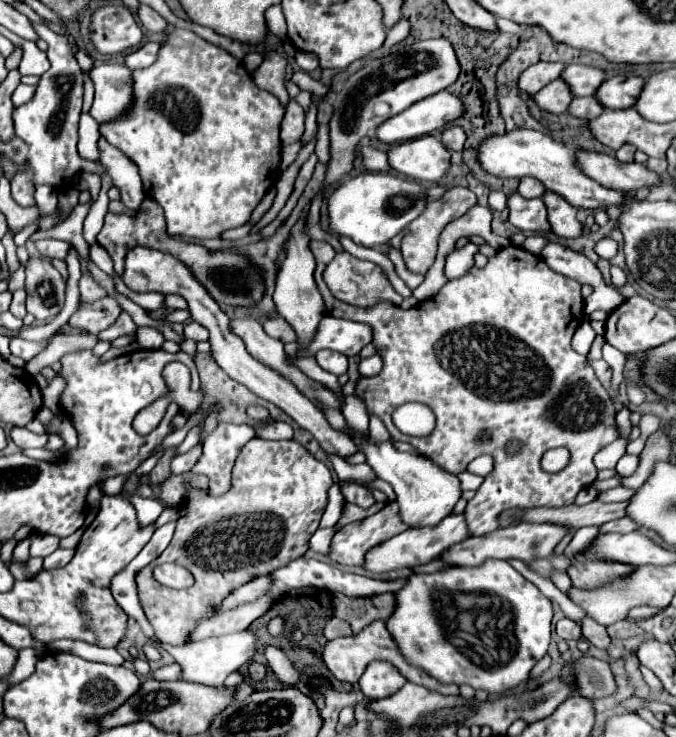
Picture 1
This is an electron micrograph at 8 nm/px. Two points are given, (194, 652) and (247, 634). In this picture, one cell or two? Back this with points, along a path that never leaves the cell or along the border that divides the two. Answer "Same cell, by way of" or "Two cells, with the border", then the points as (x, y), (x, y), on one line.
Same cell, by way of (221, 654)

